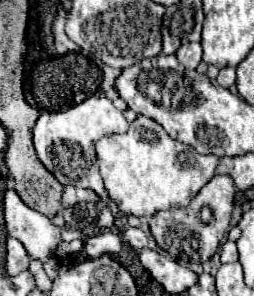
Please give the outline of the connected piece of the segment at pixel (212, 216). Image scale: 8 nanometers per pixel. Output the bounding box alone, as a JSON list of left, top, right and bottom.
[149,174,235,264]

